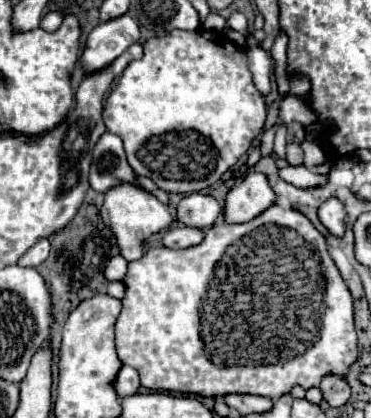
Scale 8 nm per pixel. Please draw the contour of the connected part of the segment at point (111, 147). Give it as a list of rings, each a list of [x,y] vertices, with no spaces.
[[[107,131],[101,135],[101,139],[95,145],[89,183],[97,193],[107,193],[113,185],[119,185],[121,181],[141,187],[137,183],[137,175],[127,163],[123,141]]]

